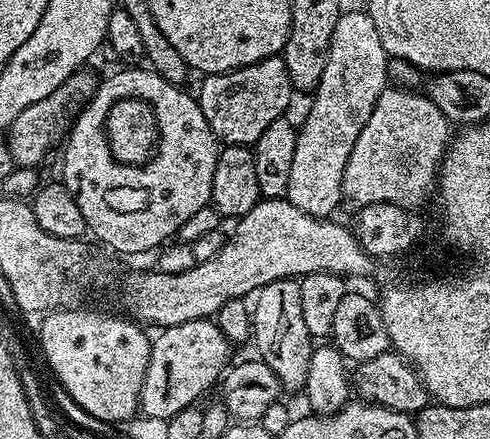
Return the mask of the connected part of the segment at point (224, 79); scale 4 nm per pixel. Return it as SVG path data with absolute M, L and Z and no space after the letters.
M281 55L233 69L230 73L211 73L202 81L205 82L196 98L201 104L203 119L207 119L218 142L225 145L254 145L275 119L290 112L289 104L295 96L291 75L287 75L287 63Z

